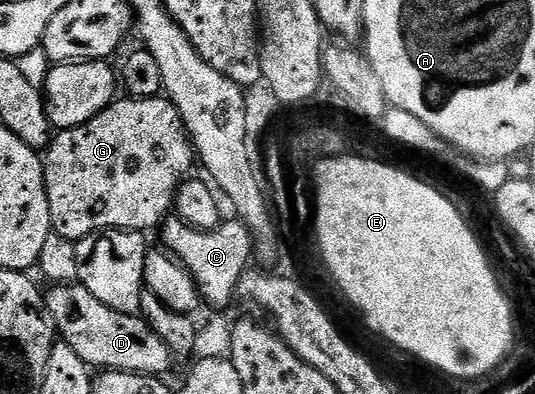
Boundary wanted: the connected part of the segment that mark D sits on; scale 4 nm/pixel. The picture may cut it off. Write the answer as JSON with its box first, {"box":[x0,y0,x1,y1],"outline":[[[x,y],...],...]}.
{"box":[46,282,174,377],"outline":[[[79,282],[57,283],[49,288],[46,292],[46,303],[55,335],[68,344],[70,350],[74,350],[74,354],[78,354],[78,358],[82,358],[82,362],[86,362],[89,368],[159,377],[171,370],[174,353],[168,349],[166,342],[162,342],[162,338],[158,338],[158,334],[154,334],[147,320],[131,312],[110,310],[106,302],[98,302],[98,298],[94,298],[94,294],[90,294],[90,290],[86,290]]]}

